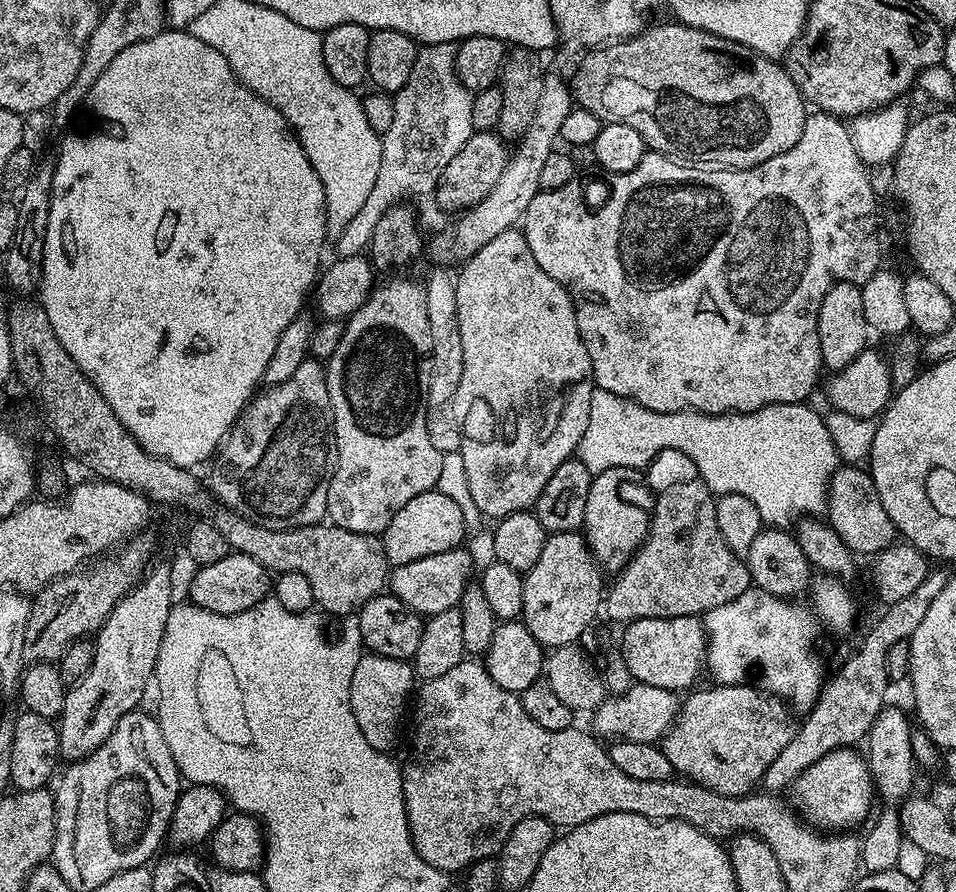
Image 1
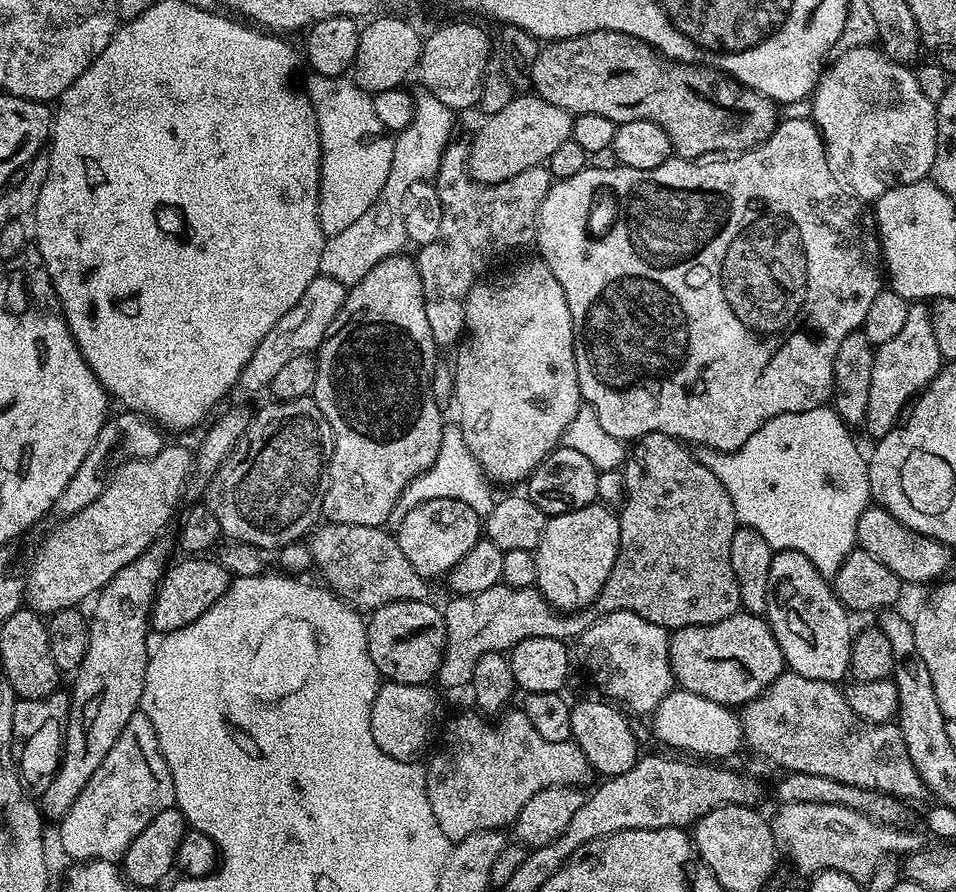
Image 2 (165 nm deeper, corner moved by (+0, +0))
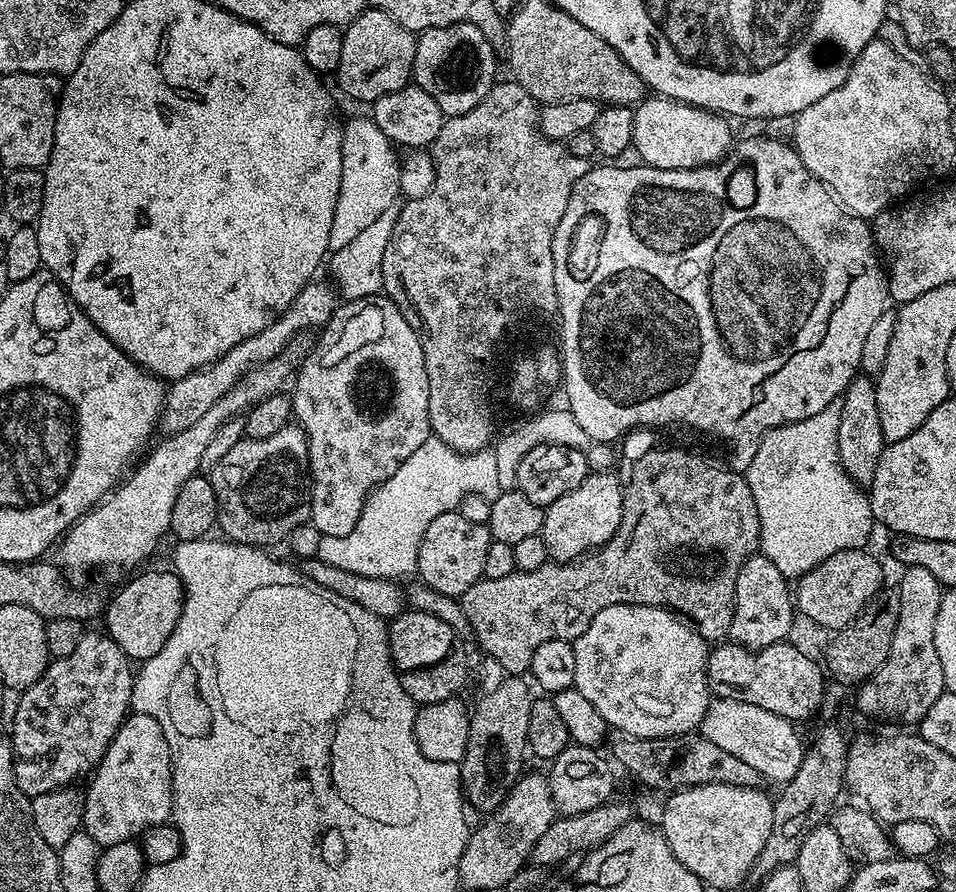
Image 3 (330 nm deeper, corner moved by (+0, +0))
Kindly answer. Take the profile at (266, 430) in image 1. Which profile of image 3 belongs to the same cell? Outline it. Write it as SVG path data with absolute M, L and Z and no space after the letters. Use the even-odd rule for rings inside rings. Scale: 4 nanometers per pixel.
M295 422L270 438L243 439L210 469L218 498L218 528L237 544L269 546L287 541L288 535L312 518L312 489L308 474L308 439Z

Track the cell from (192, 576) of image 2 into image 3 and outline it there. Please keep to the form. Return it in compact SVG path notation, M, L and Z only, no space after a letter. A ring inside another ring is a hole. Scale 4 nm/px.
M137 571L133 575L137 575L133 580L126 581L117 590L116 597L107 601L102 613L106 635L133 662L143 662L154 658L154 654L158 654L158 650L166 646L166 638L174 634L174 626L178 626L178 618L184 609L184 586L175 571L144 571Z

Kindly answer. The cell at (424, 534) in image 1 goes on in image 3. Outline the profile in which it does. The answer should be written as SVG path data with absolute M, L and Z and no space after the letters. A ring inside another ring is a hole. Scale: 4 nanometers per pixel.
M463 511L438 514L426 534L422 534L422 546L418 550L416 572L419 579L428 587L438 590L447 596L461 597L470 586L474 586L484 574L486 550L490 550L493 538L487 523L471 520L463 516Z

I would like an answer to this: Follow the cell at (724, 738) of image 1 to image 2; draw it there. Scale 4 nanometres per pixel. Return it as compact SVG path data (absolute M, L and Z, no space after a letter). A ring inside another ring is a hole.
M785 670L762 695L743 705L738 715L746 748L784 768L780 770L822 774L822 778L834 778L834 782L846 782L846 786L884 792L887 796L897 796L905 802L926 796L924 782L907 753L899 727L892 722L868 723L861 720L848 704L845 693L835 683L814 681Z

